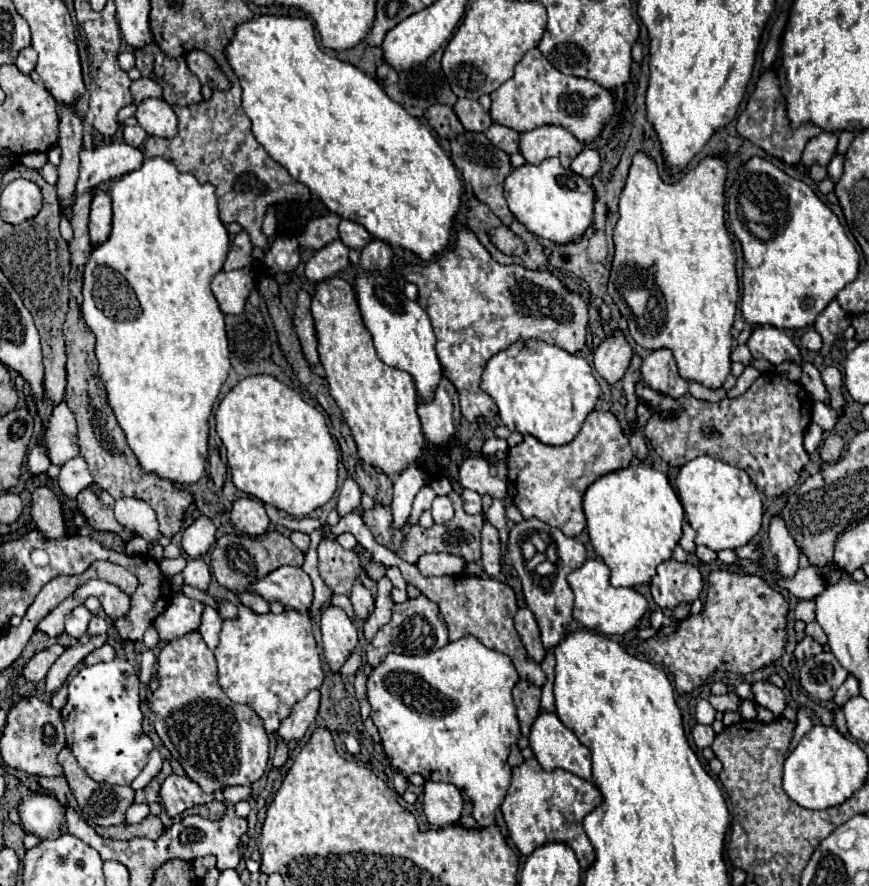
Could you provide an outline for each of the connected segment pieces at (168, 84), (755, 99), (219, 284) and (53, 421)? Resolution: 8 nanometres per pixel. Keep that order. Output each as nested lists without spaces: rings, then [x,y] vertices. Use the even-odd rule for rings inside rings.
[[[185,58],[161,60],[157,82],[163,86],[163,100],[171,106],[191,106],[195,102],[201,102],[201,84],[197,76],[193,76],[185,64]]]
[[[767,70],[767,72],[761,74],[753,94],[747,100],[745,110],[737,118],[737,132],[743,138],[757,144],[759,148],[763,148],[769,156],[783,160],[787,166],[793,166],[793,164],[797,164],[801,160],[805,144],[811,138],[815,138],[821,130],[817,126],[813,126],[813,124],[805,124],[801,128],[795,128],[795,130],[789,128],[789,120],[787,120],[787,112],[785,112],[785,98],[783,98],[783,94],[779,90],[779,80],[777,80],[775,72]]]
[[[247,266],[233,272],[219,272],[211,282],[211,290],[223,314],[241,314],[245,308],[245,300],[255,284],[257,276],[253,268]]]
[[[59,402],[49,418],[49,426],[43,434],[45,454],[49,456],[51,464],[63,466],[67,460],[75,458],[79,452],[77,446],[77,424],[73,412],[67,408],[65,402]]]

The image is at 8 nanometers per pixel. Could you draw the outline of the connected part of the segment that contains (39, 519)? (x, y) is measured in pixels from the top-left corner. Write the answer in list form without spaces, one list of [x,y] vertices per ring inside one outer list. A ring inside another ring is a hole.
[[[37,488],[31,500],[31,518],[35,520],[37,528],[47,538],[63,538],[67,536],[67,526],[61,516],[61,504],[57,496],[49,488]]]

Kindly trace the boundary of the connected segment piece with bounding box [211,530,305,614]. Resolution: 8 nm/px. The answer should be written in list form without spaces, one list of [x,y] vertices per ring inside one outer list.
[[[277,530],[265,532],[263,536],[257,536],[257,538],[239,536],[239,534],[225,534],[217,540],[217,544],[211,552],[211,568],[213,568],[217,582],[221,586],[229,588],[231,592],[235,592],[245,606],[253,608],[259,614],[269,612],[269,604],[259,594],[249,592],[249,584],[265,578],[267,574],[271,574],[279,566],[285,566],[285,564],[287,566],[303,566],[303,560],[305,560],[305,554],[289,540],[289,536],[285,536]]]

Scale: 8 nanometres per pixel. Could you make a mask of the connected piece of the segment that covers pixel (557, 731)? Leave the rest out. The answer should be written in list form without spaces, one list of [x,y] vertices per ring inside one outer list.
[[[541,710],[537,720],[531,726],[529,734],[529,746],[537,758],[537,762],[549,772],[551,768],[563,768],[567,772],[573,772],[575,776],[581,776],[585,780],[591,778],[591,752],[577,740],[577,736],[561,724],[555,712]]]

